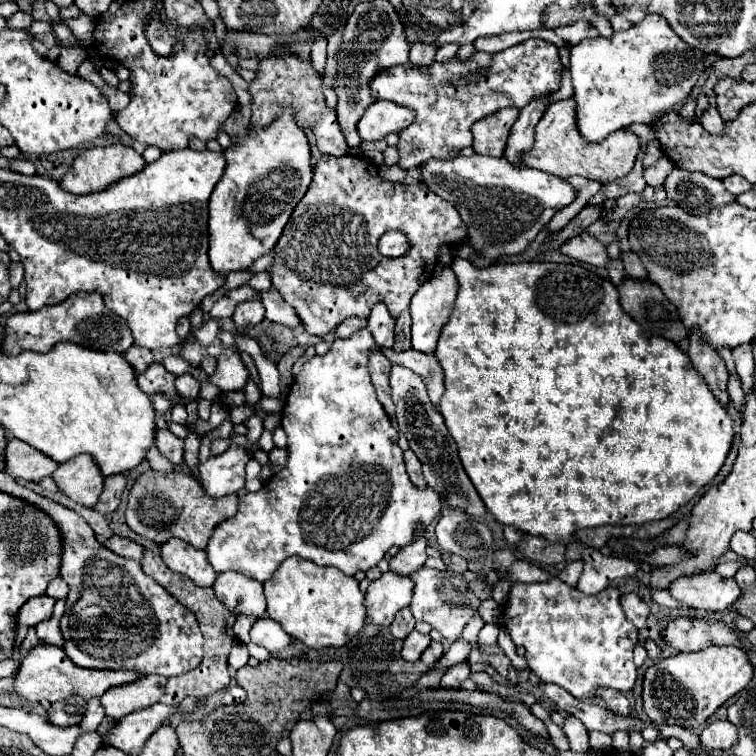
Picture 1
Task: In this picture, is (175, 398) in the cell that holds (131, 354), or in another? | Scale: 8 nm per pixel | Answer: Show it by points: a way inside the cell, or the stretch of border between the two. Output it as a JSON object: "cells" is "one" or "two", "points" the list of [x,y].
{"cells":"two","points":[[137,376],[140,376],[142,373],[144,373],[144,371],[148,369],[148,367],[150,367],[150,365],[152,365],[153,362]]}

